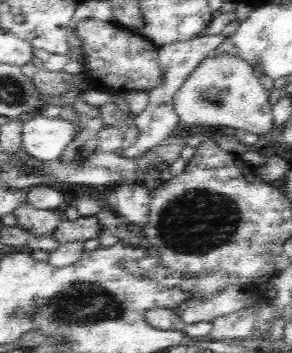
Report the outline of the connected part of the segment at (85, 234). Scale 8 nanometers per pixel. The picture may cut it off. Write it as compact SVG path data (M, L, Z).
M99 215L92 217L80 217L74 222L63 221L62 226L52 234L52 237L59 243L73 243L79 241L80 244L90 239L99 239L104 233L104 227L99 221Z

